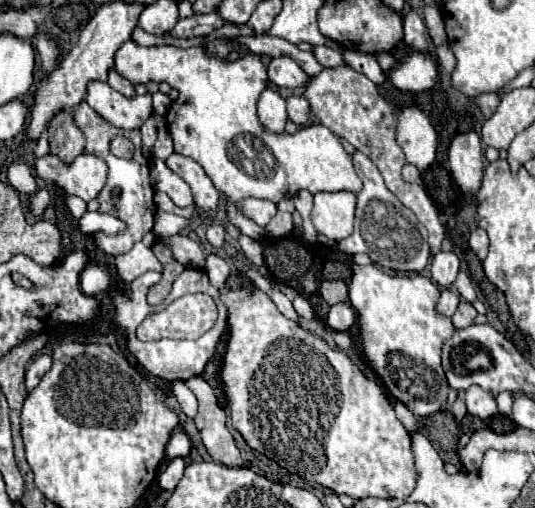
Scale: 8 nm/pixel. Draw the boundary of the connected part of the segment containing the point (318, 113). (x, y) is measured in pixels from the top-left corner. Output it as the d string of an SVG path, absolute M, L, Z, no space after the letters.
M350 66L328 68L310 80L310 84L306 86L302 96L308 100L310 110L314 112L316 120L322 126L326 126L336 136L348 140L356 150L364 152L378 166L386 186L426 226L432 256L438 254L442 248L442 240L444 240L444 226L440 224L438 212L436 212L432 200L428 198L424 186L408 184L400 176L400 170L404 166L404 156L394 140L394 112L392 112L392 106L380 96L376 84L370 82L364 74L352 70Z

